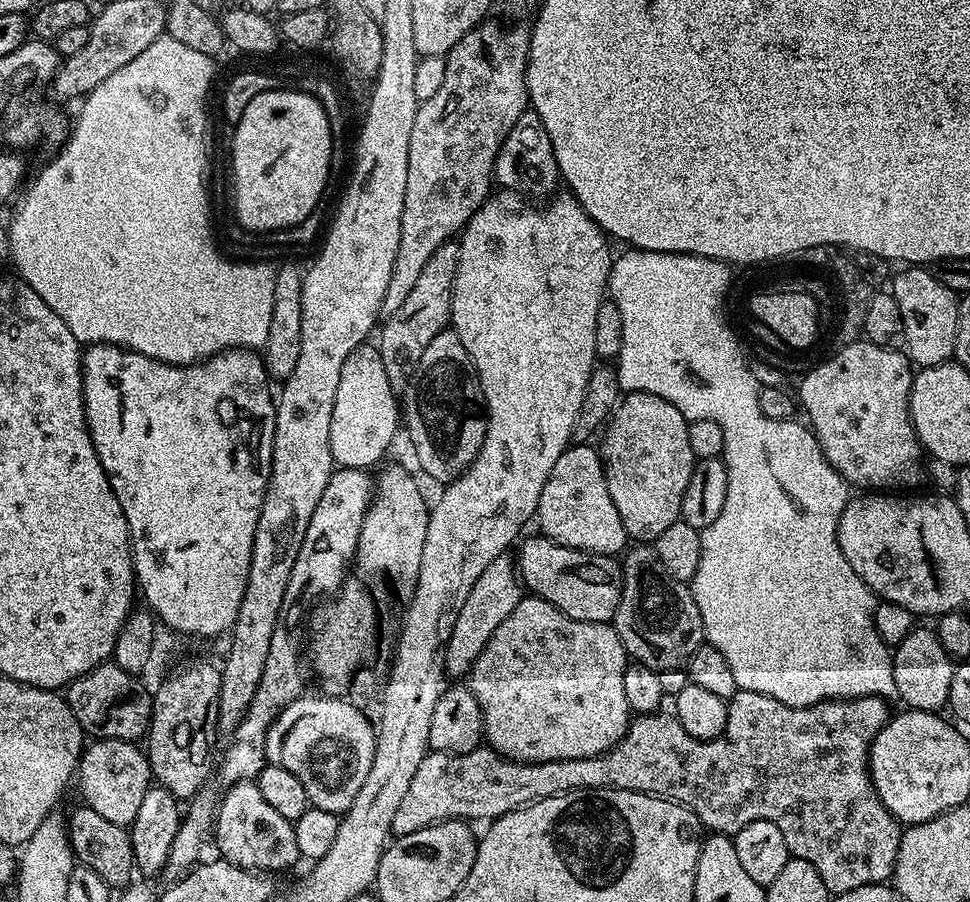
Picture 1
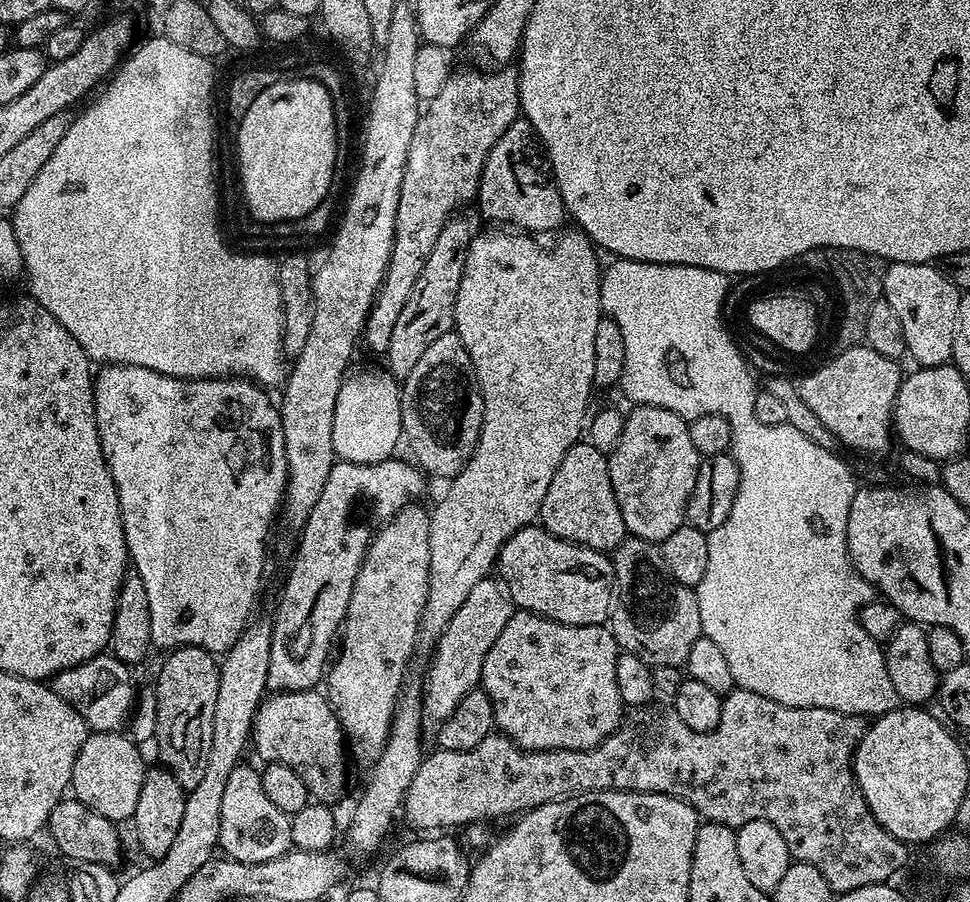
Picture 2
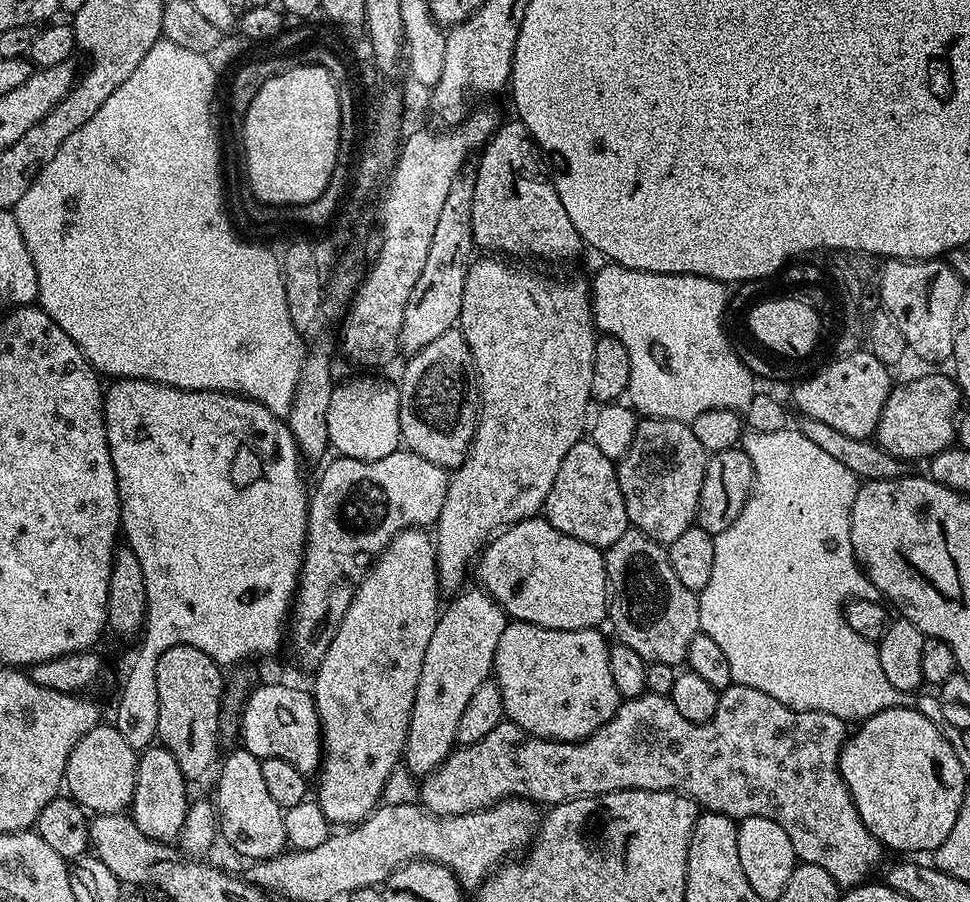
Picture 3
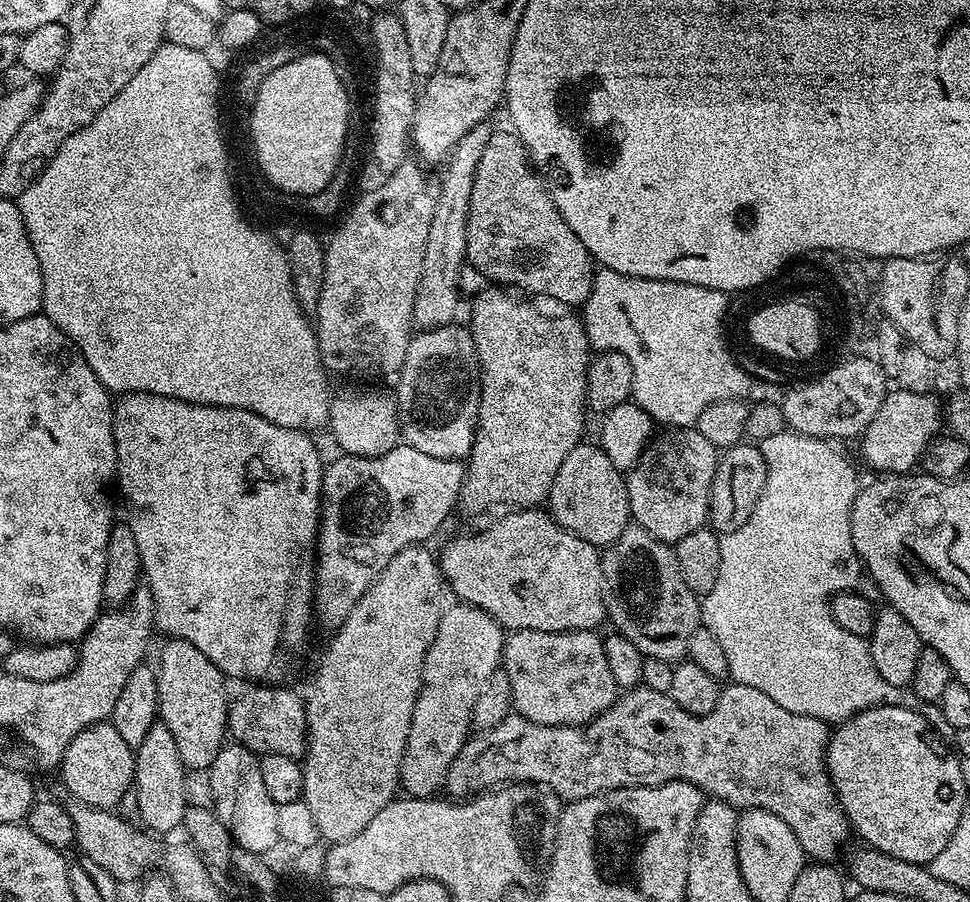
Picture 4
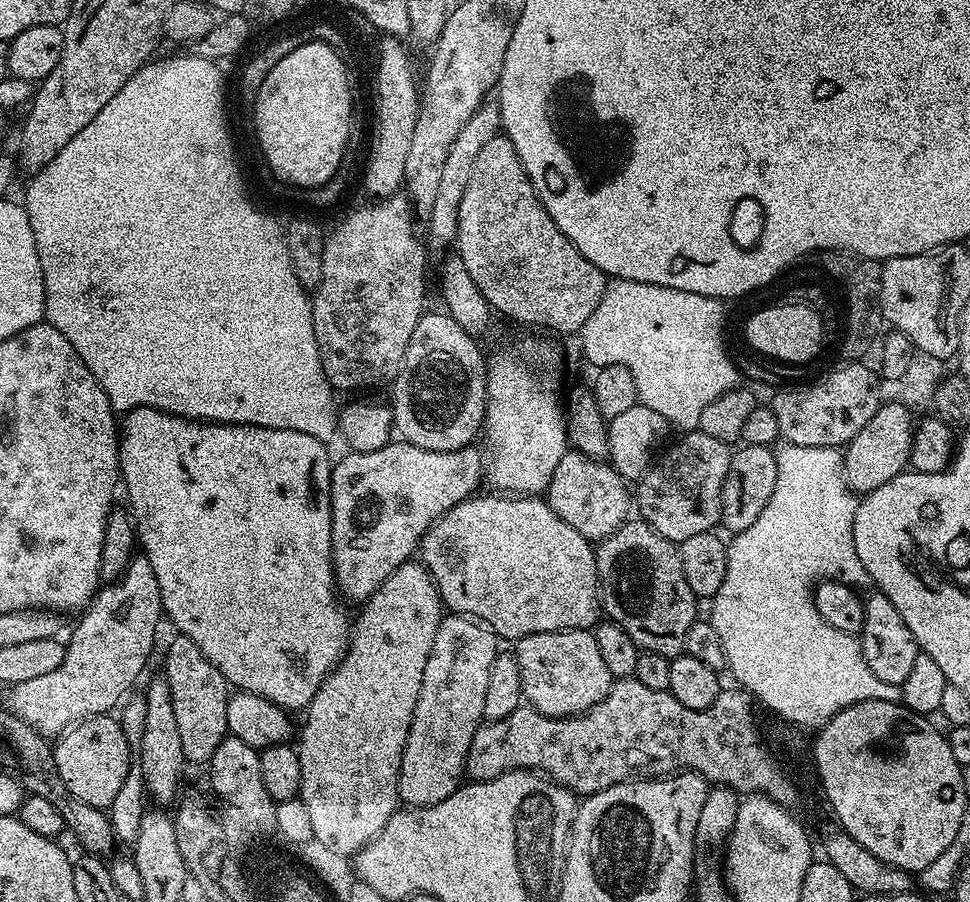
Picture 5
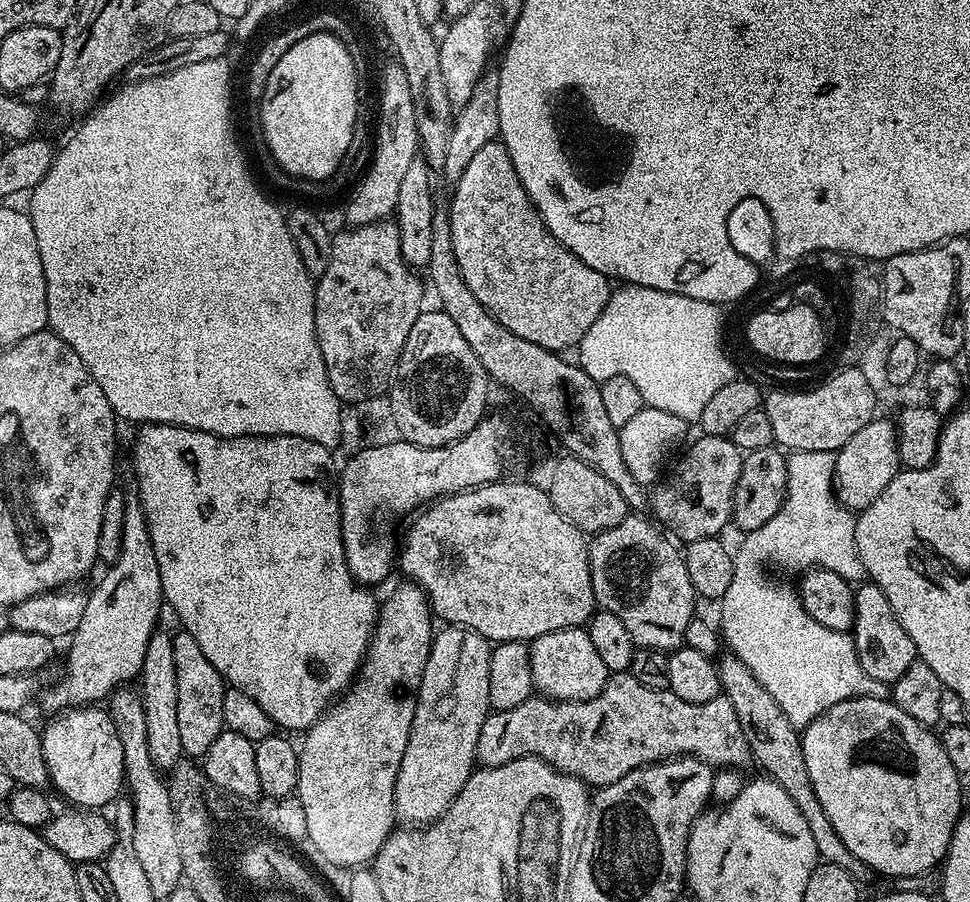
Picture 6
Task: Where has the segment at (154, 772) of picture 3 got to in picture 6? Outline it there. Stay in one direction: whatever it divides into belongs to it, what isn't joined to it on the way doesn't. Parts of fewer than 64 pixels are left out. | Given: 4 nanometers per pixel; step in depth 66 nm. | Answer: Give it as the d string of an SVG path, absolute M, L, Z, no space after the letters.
M157 630L146 646L146 658L138 677L138 688L142 693L146 716L146 730L150 758L159 770L171 770L182 760L182 737L178 731L178 666L174 662L173 633Z

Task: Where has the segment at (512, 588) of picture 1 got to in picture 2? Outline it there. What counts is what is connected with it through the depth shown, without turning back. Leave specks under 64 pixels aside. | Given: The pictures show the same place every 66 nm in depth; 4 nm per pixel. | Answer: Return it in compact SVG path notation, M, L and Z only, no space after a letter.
M486 578L470 590L466 602L458 606L454 618L446 626L446 630L436 642L431 653L432 665L428 668L428 685L422 688L424 718L429 725L445 724L454 714L458 702L466 698L466 694L477 687L482 674L482 662L486 662L486 654L490 654L490 646L494 646L498 634L502 634L506 622L510 622L514 605L508 599L508 593L496 578Z

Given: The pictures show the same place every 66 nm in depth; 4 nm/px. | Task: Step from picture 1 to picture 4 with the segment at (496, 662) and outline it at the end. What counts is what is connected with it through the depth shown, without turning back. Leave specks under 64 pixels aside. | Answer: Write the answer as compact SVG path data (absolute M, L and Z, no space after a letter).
M542 630L509 631L504 642L502 667L510 678L512 706L515 715L530 718L542 726L570 726L589 724L607 710L618 695L614 674L606 663L603 639L595 631L543 632Z

